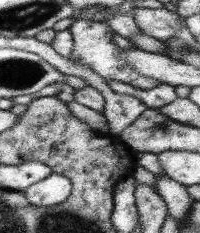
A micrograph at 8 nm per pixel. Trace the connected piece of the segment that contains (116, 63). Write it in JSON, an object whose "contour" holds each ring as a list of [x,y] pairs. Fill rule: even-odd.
{"contour":[[[80,19],[73,22],[67,29],[72,35],[72,52],[68,56],[68,61],[90,67],[91,71],[98,73],[106,81],[118,80],[118,82],[130,84],[134,88],[140,88],[140,90],[148,90],[149,88],[158,86],[156,79],[140,75],[132,67],[128,67],[122,57],[118,57],[118,50],[120,48],[112,43],[112,34],[114,32],[112,32],[110,26],[105,24],[105,22]]]}

